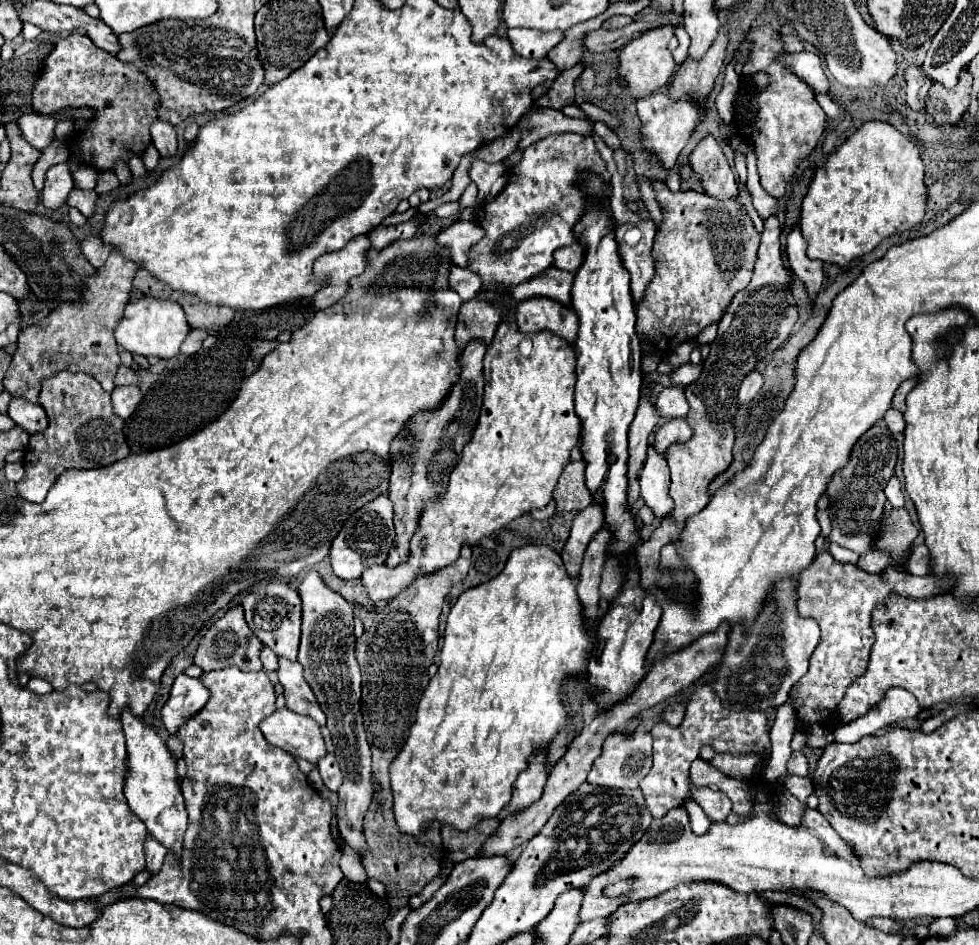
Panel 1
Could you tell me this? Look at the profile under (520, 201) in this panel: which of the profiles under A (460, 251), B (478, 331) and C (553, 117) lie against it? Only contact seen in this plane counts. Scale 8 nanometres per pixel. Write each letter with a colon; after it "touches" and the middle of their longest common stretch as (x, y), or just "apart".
A: touches (476, 242)
B: touches (497, 306)
C: touches (554, 134)

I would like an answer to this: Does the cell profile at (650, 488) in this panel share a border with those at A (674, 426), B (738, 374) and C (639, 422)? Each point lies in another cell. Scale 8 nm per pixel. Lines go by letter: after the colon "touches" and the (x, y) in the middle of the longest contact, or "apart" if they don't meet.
A: touches (658, 450)
B: touches (669, 488)
C: touches (645, 457)

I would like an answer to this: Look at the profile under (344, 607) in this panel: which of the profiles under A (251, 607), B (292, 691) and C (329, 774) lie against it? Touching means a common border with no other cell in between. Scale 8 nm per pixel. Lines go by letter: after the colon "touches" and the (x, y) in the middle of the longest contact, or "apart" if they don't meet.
A: touches (301, 621)
B: touches (312, 691)
C: touches (341, 772)

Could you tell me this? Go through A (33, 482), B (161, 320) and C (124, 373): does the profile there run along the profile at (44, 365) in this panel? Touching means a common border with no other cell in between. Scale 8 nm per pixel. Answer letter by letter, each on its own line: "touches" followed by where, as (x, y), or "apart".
A: touches (71, 372)
B: touches (117, 323)
C: touches (115, 375)

